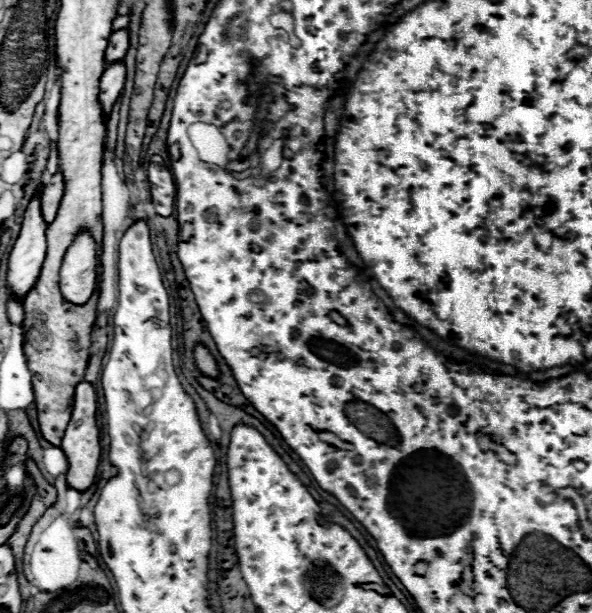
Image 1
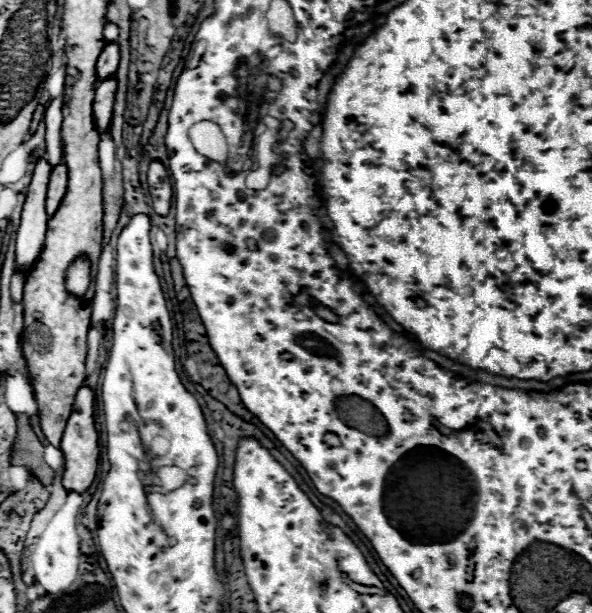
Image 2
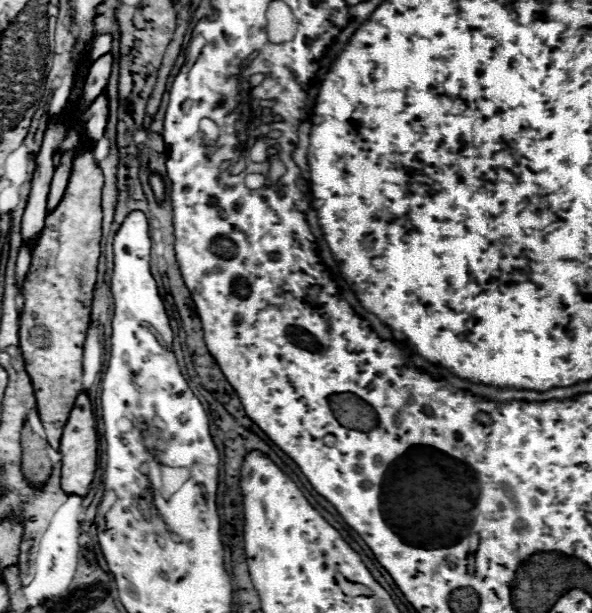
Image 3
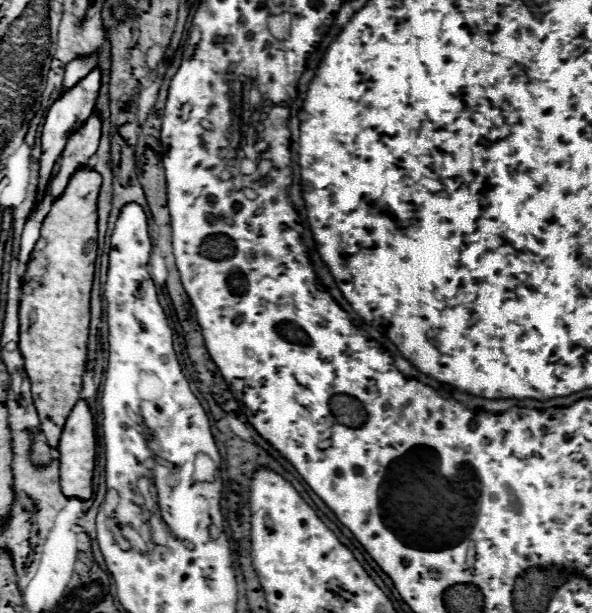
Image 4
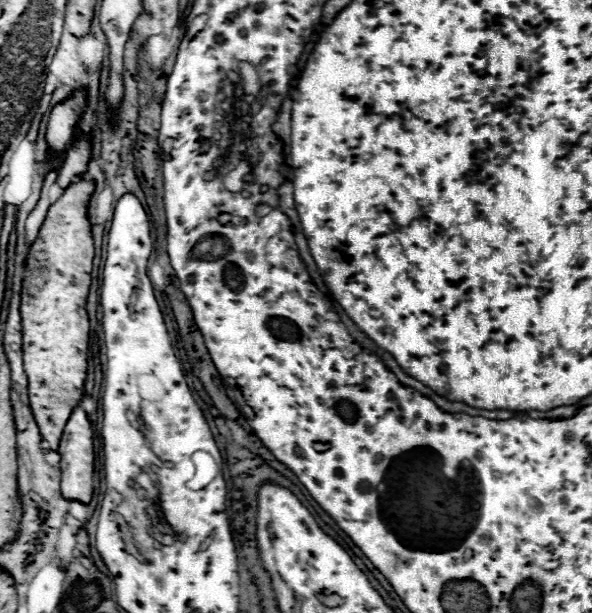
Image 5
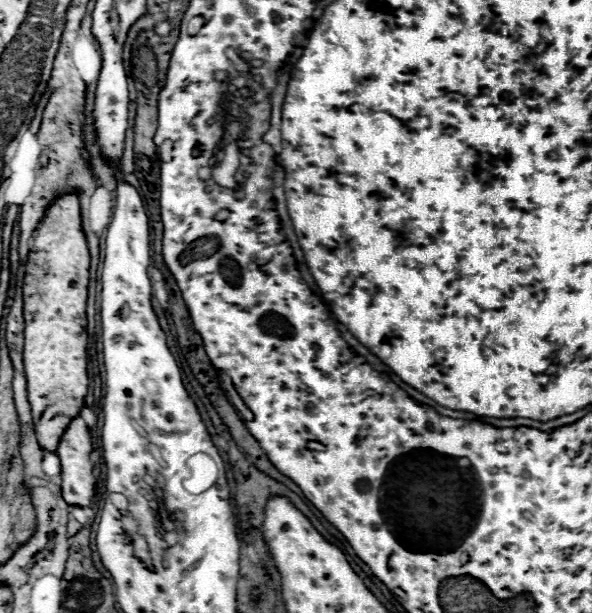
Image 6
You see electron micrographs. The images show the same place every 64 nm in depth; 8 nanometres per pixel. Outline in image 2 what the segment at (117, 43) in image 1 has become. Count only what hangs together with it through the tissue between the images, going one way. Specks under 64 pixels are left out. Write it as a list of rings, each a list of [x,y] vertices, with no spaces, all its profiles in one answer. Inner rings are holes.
[[[108,44],[102,54],[98,56],[96,62],[96,84],[100,84],[100,80],[106,80],[108,76],[112,76],[118,68],[118,60],[120,60],[120,52],[118,52],[118,44]]]

